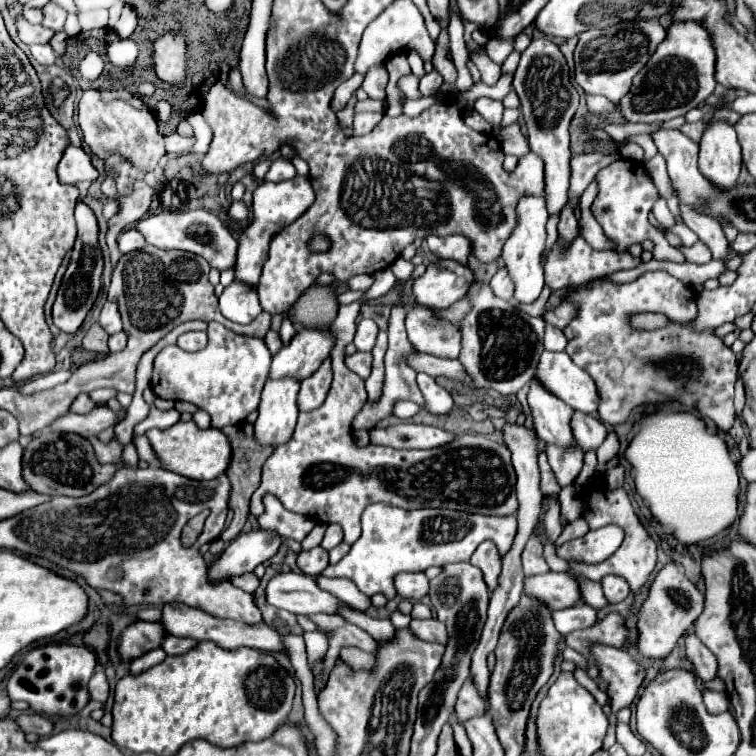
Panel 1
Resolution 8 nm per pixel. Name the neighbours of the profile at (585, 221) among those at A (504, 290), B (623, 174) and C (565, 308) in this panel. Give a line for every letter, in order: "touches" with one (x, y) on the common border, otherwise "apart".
A: apart
B: touches (596, 220)
C: apart

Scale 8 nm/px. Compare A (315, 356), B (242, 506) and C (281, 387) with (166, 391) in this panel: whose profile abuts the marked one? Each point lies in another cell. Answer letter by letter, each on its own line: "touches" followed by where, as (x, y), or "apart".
A: touches (269, 367)
B: touches (232, 424)
C: touches (260, 394)

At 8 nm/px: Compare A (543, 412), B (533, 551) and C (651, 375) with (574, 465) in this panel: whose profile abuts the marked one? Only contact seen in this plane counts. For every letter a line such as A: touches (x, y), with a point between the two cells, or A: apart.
A: touches (560, 445)
B: apart
C: apart

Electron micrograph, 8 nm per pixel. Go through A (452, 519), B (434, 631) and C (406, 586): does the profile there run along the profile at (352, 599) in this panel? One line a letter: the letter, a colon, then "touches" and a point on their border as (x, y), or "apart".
A: touches (350, 581)
B: apart
C: apart

